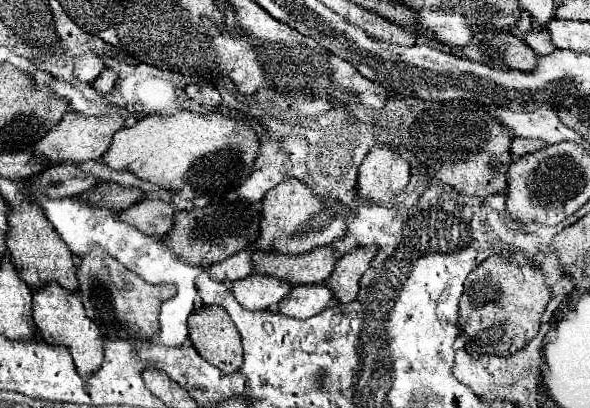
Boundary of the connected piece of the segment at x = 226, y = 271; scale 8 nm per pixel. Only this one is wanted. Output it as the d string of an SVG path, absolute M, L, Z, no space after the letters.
M241 251L241 253L235 253L231 255L229 259L221 261L221 263L215 263L207 269L207 273L211 275L211 279L215 281L237 281L237 279L243 279L247 275L253 273L253 265L251 265L251 251Z

